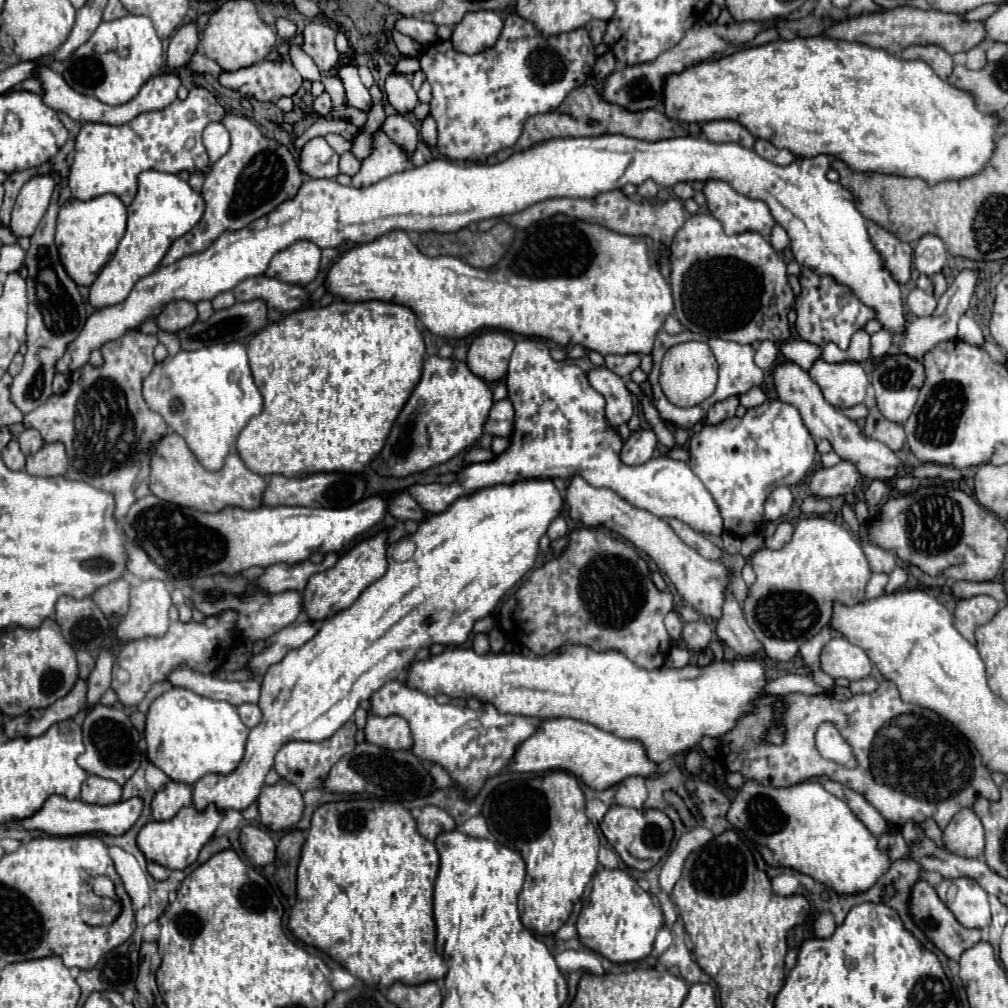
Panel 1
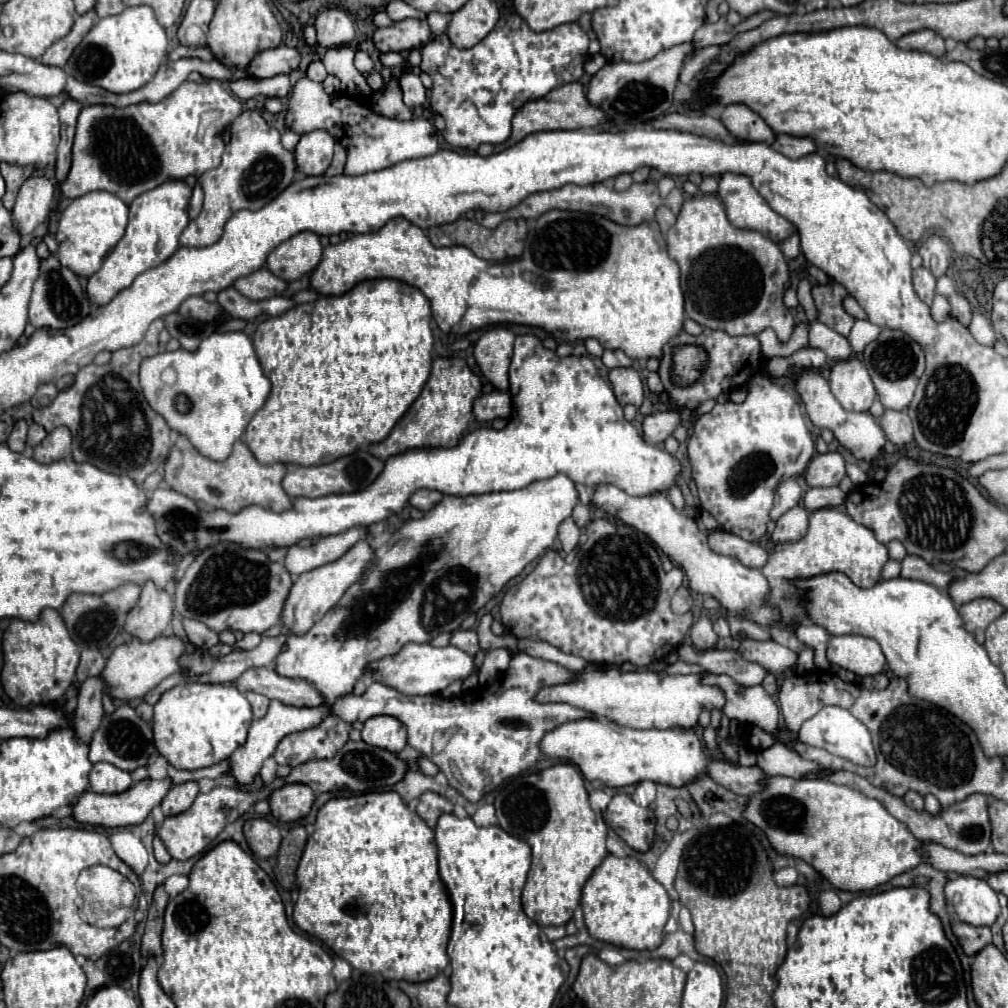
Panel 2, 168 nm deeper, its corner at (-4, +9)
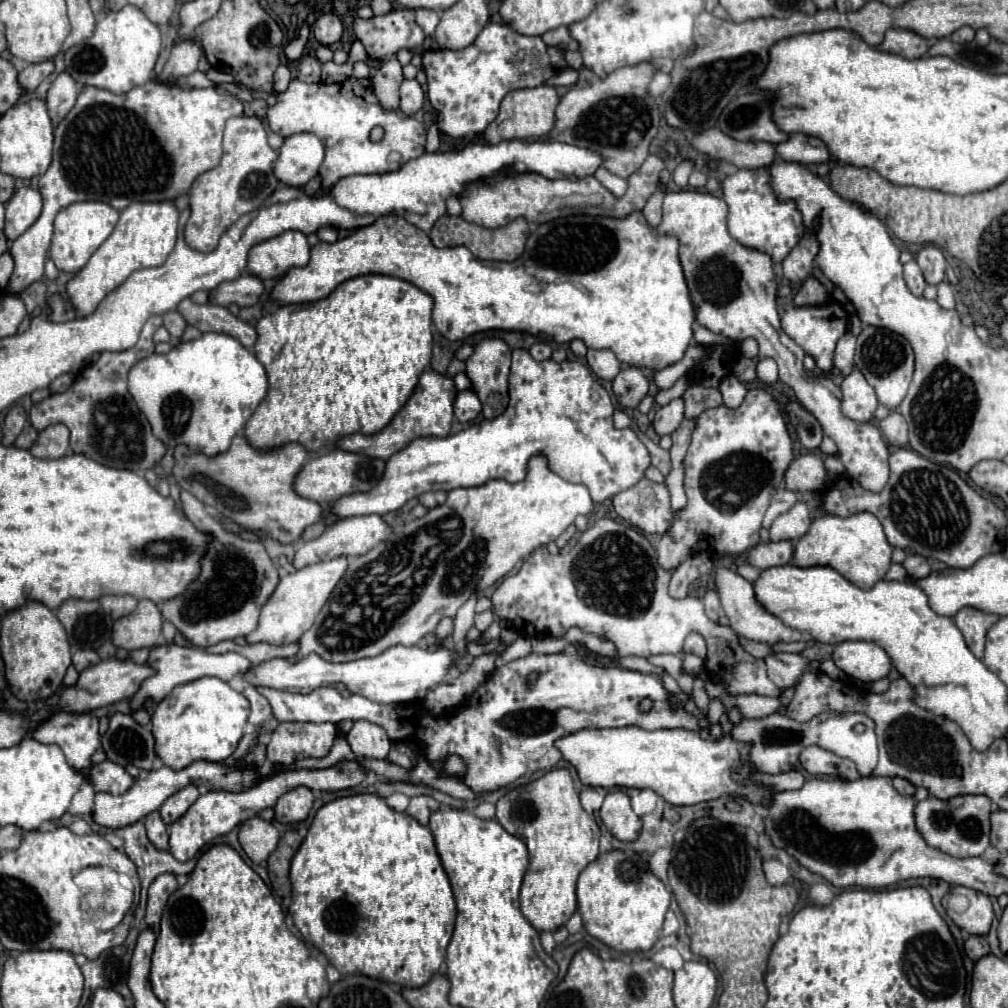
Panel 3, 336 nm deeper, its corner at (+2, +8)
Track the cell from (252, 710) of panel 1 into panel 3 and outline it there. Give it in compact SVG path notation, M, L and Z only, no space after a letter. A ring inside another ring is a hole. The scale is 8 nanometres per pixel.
M247 686L243 690L243 696L251 702L251 714L249 714L251 724L263 724L265 720L271 718L271 706L269 706L267 698L257 692L255 686Z

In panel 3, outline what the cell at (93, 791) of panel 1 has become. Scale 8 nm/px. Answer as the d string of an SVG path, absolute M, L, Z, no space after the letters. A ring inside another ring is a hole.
M105 760L101 764L95 764L89 772L89 782L97 792L109 792L109 794L123 794L131 788L133 778L127 774L127 770L119 764L113 764L111 760Z

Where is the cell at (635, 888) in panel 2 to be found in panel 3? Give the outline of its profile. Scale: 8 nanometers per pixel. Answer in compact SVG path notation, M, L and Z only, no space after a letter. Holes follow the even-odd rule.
M611 850L599 854L579 876L577 882L579 914L585 930L615 950L647 952L657 942L671 894L649 870L647 858L637 852Z

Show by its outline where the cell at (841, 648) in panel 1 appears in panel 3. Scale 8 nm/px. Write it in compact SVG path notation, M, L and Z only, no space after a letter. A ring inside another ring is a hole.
M847 640L835 646L833 662L849 676L861 682L873 682L885 678L891 672L891 658L887 652L873 644L861 640Z

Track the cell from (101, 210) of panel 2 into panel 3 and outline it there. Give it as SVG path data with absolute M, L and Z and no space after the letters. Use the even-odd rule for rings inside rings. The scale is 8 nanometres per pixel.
M75 202L63 208L55 218L55 236L51 242L51 260L61 272L79 272L91 254L107 240L119 220L119 212L105 202Z

